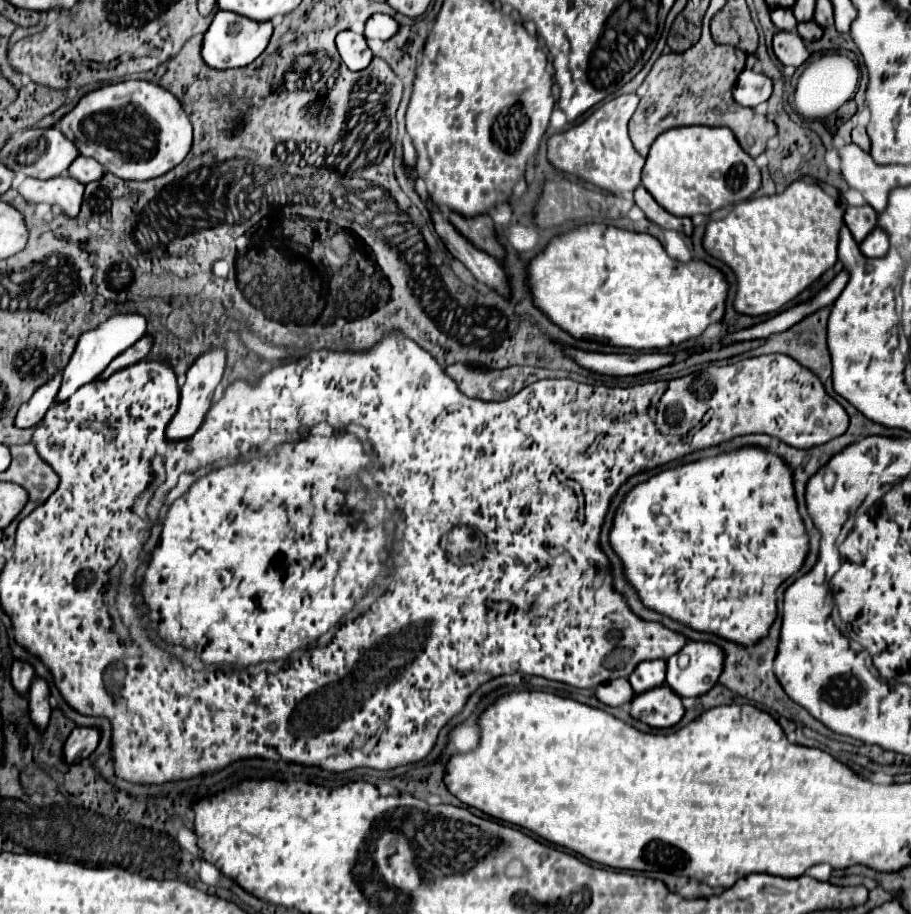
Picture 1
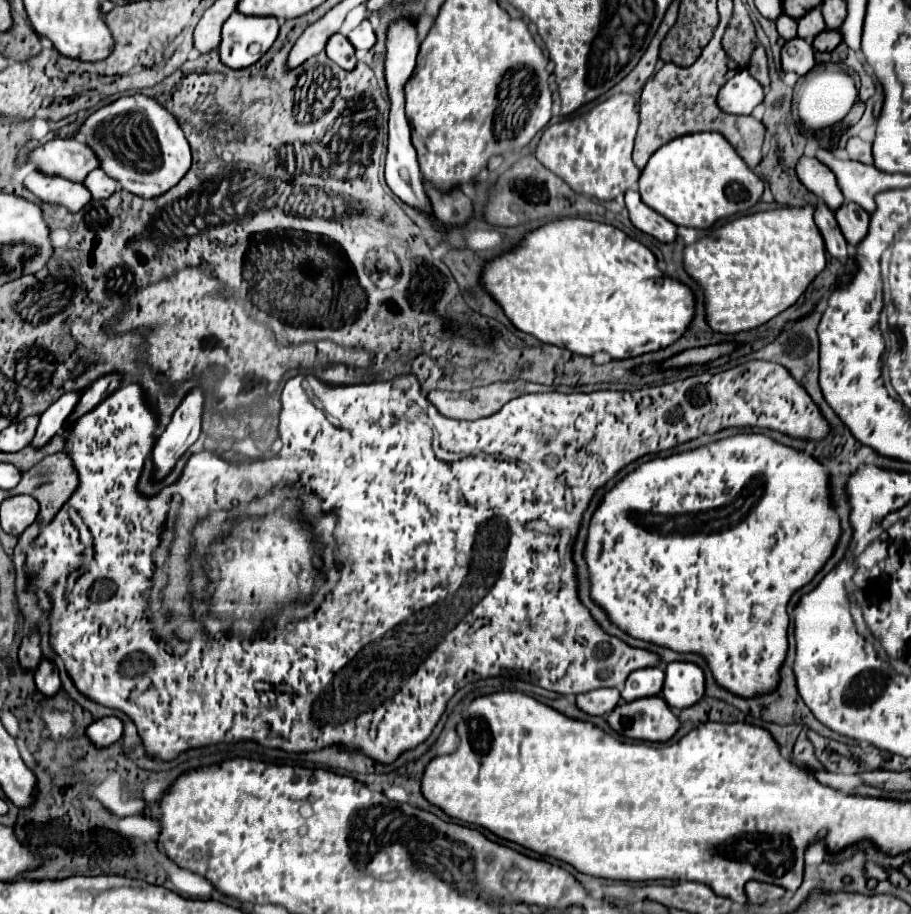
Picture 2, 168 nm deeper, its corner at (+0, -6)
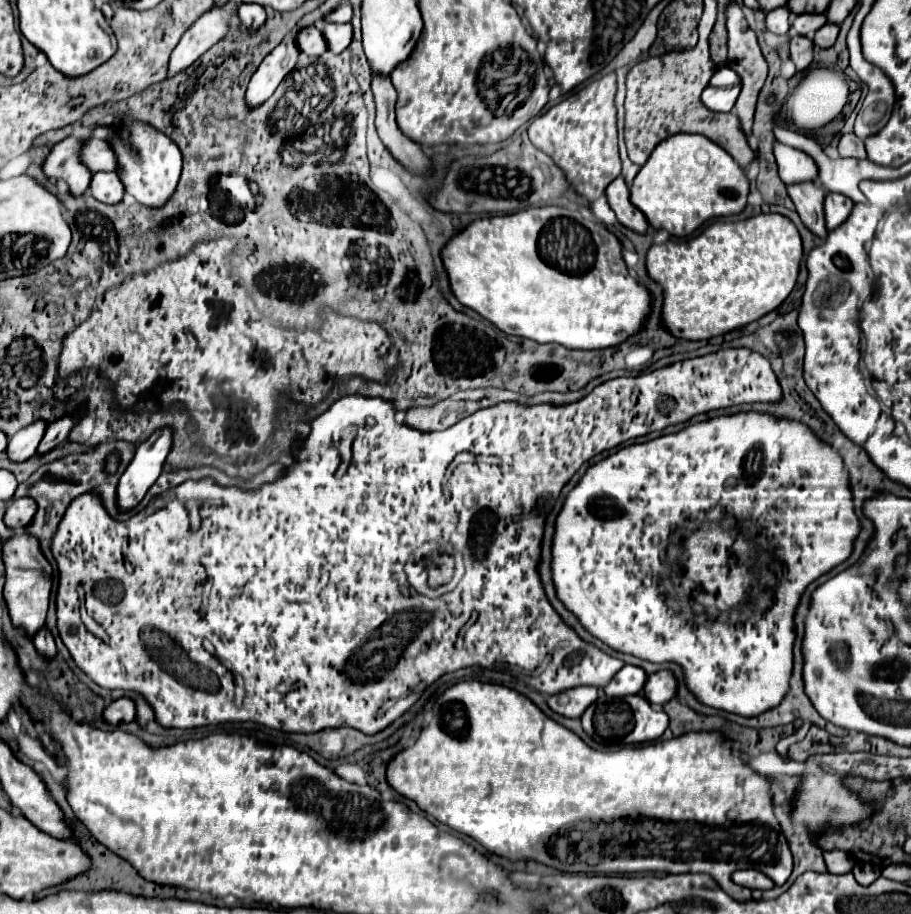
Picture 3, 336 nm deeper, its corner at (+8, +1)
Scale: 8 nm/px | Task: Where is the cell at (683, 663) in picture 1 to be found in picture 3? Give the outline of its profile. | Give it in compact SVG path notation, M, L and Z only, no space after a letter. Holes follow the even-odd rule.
M670 669L652 673L644 685L644 697L650 703L660 703L660 705L676 697L676 691L678 691L678 681Z

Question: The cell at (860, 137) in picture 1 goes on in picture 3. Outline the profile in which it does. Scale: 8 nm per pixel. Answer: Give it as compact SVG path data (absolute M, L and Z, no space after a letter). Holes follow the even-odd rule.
M848 133L842 135L840 145L838 145L840 157L856 157L856 159L866 159L866 149L864 149L864 141L858 139L858 135Z

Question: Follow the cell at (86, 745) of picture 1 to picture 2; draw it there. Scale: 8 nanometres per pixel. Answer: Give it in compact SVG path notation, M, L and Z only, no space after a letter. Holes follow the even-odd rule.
M106 716L96 720L90 728L88 728L88 738L92 740L92 744L96 744L98 748L110 746L114 742L118 742L122 738L124 732L124 724L120 718L116 716Z

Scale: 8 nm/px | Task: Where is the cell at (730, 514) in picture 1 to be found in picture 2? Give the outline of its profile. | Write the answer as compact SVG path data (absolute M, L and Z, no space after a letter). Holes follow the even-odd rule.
M736 434L696 450L648 460L628 472L614 484L612 490L604 494L602 502L592 514L584 546L584 560L590 572L590 598L606 612L610 622L628 636L670 648L678 654L700 654L718 686L742 698L756 698L758 694L770 694L770 690L778 686L778 670L782 668L782 662L788 654L790 618L786 606L792 594L812 582L812 578L824 568L836 550L840 534L840 516L830 504L830 478L826 478L826 470L822 470L822 466L818 466L810 454L778 444L764 434Z

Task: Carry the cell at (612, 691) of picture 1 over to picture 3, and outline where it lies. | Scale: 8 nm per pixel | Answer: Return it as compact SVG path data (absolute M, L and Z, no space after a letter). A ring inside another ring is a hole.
M574 687L568 691L570 701L566 705L558 703L558 695L552 695L548 699L548 705L552 707L552 711L564 715L564 717L580 717L582 711L586 711L586 707L590 707L590 703L594 703L594 699L598 699L600 689L598 687Z

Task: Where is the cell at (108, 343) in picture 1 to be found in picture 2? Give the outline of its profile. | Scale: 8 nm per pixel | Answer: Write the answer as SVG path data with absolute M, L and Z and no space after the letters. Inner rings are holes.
M68 392L62 398L58 398L58 402L54 402L40 416L40 422L38 422L38 428L36 428L36 434L34 434L30 446L34 446L34 448L46 446L50 442L50 438L62 430L66 418L70 416L74 406L78 404L78 398L80 398L80 392Z

